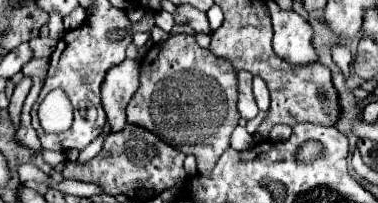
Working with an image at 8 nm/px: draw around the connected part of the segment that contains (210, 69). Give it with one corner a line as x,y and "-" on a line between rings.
170,35
166,41
150,47
146,57
140,63
140,89
128,103
126,115
128,123
152,131
164,143
170,143
182,153
190,153
198,161
198,171
210,171
224,149
230,147
230,135
238,125
240,113
236,109
238,89
236,89
236,71
230,61
216,57
212,51
202,49
196,43
194,35

